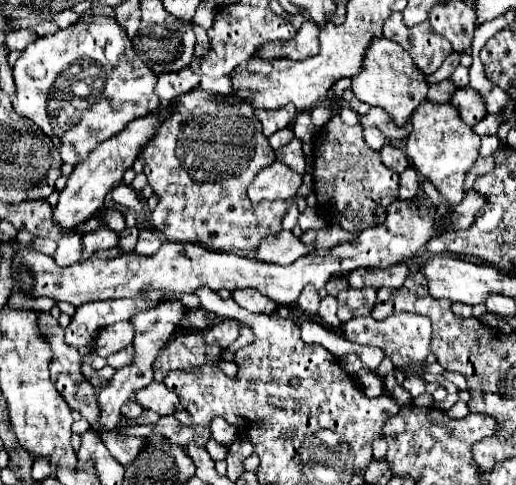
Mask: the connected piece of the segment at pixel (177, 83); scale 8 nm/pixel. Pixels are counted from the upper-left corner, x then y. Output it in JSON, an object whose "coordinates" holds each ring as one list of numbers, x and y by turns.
{"coordinates":[[183,69,183,71,175,71,175,73,159,73,157,79,159,81,155,85,155,93,161,99,161,105,199,87,199,79,197,79,197,75,191,73,191,69]]}

